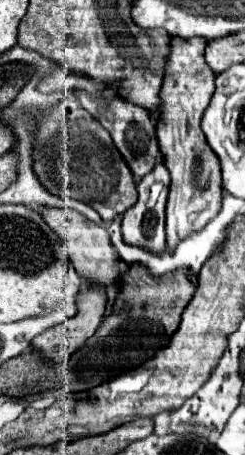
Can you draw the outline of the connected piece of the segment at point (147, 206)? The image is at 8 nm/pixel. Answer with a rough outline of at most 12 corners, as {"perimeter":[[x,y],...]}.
{"perimeter":[[165,159],[137,183],[139,199],[123,213],[129,245],[165,249]]}

